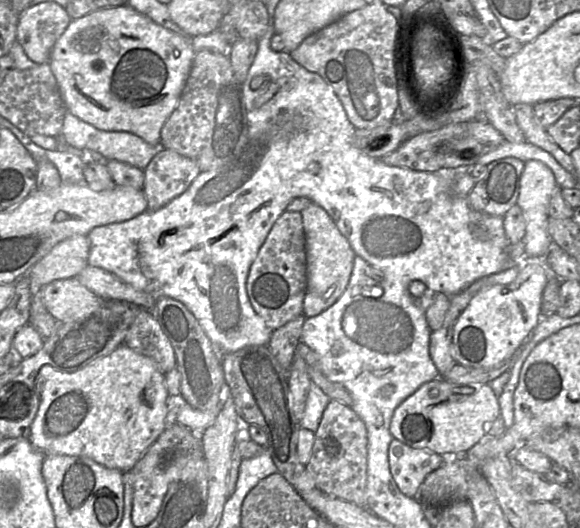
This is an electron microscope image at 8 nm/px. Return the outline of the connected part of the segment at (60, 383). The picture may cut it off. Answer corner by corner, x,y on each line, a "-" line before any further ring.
125,344
76,371
60,371
44,365
37,373
35,385
39,406
27,437
45,454
86,457
107,468
128,472
172,420
173,402
165,384
165,373
153,359

